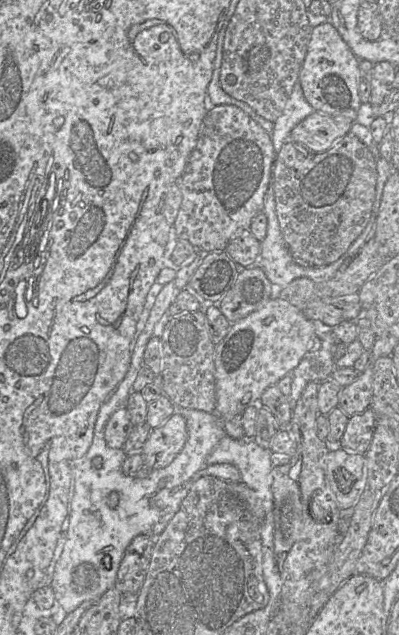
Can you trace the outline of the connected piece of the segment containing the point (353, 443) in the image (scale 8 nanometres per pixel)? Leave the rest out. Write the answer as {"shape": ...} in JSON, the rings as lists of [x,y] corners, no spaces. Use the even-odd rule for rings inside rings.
{"shape":[[[371,408],[349,417],[345,432],[339,441],[343,449],[365,455],[376,426],[376,416]]]}

